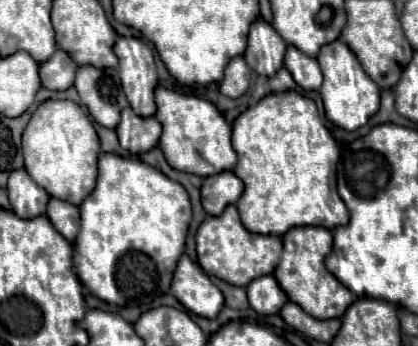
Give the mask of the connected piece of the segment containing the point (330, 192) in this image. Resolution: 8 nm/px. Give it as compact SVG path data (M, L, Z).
M280 92L264 96L256 106L240 114L232 126L232 146L238 154L234 174L244 182L244 194L236 208L248 232L282 236L294 226L322 226L336 228L348 224L346 204L336 192L336 164L340 150L332 134L318 116L316 104L298 92Z

